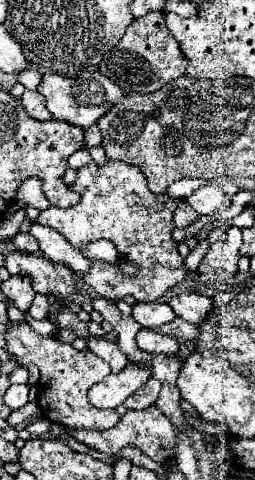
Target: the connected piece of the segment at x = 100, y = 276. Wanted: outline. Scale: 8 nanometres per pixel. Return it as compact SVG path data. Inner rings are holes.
M109 160L105 166L97 166L95 162L77 170L77 180L71 190L81 194L81 202L71 208L55 208L49 206L45 216L37 218L39 224L55 228L63 234L73 248L81 248L83 244L99 238L111 240L119 254L139 266L139 274L133 278L121 276L117 264L93 262L91 270L83 276L83 280L97 290L107 300L121 300L127 294L133 294L139 302L153 302L163 292L181 282L187 274L181 254L177 252L177 242L171 238L173 230L173 210L183 200L173 200L167 194L153 194L147 190L147 180L137 166Z

